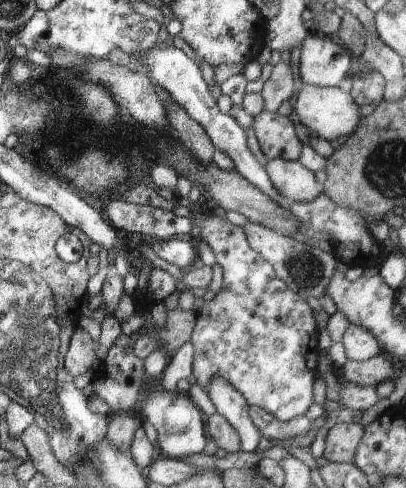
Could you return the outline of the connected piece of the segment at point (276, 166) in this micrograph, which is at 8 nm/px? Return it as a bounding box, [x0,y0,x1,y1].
[266,158,324,202]

